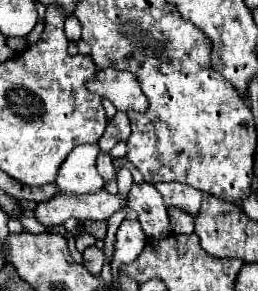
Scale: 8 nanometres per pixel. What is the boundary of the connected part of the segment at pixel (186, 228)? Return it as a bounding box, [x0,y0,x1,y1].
[169,208,195,234]

